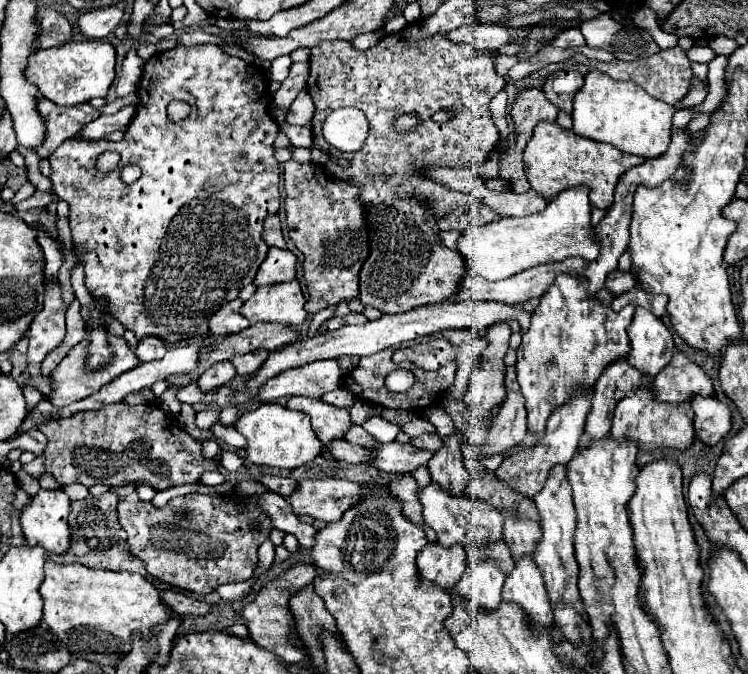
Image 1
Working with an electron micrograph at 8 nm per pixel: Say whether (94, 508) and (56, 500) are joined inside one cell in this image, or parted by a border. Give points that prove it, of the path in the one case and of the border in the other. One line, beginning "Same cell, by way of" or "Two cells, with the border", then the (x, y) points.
Two cells, with the border (46, 553), (62, 554), (65, 553), (67, 551), (67, 548), (69, 548), (70, 546), (70, 530), (68, 517), (71, 513), (71, 502)

